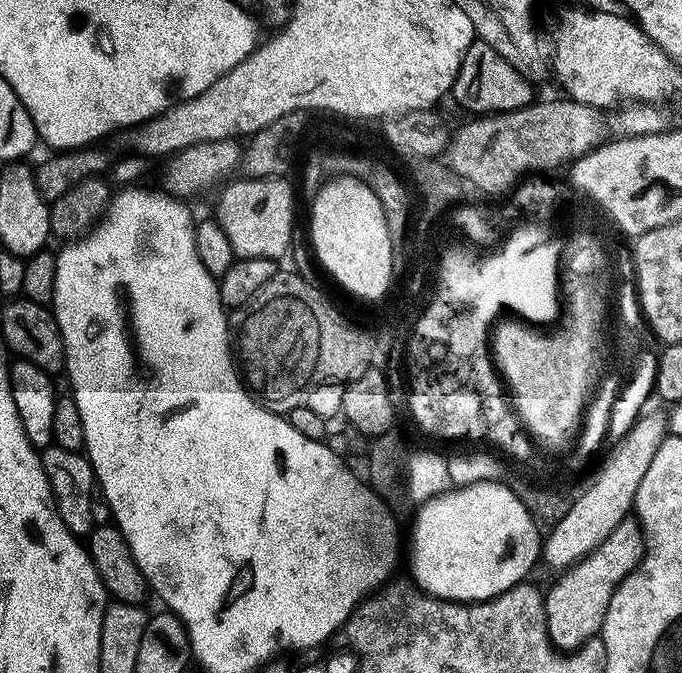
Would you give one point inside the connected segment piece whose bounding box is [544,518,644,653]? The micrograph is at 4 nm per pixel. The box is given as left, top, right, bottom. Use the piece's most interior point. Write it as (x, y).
(575, 608)

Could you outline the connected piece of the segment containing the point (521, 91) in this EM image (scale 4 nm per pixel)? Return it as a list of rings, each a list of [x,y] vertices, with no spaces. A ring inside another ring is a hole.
[[[481,42],[469,44],[460,63],[456,81],[452,84],[451,99],[456,99],[468,114],[513,112],[533,103],[533,81],[506,62],[502,55]]]

